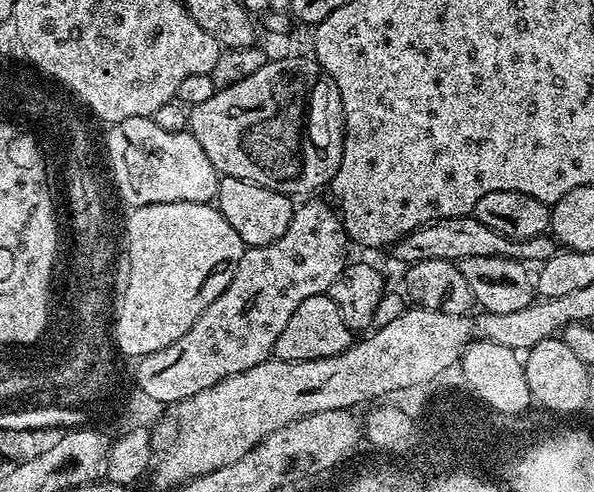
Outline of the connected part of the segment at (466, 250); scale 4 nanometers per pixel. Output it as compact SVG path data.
M472 214L452 216L446 220L434 220L433 223L426 224L423 228L416 228L391 248L394 258L402 266L417 264L420 260L430 260L431 258L460 262L463 258L491 258L492 256L506 256L512 260L540 266L553 257L554 251L555 241L552 235L546 234L526 240L512 240L499 234L499 230L491 230L491 226L479 222L477 217Z

